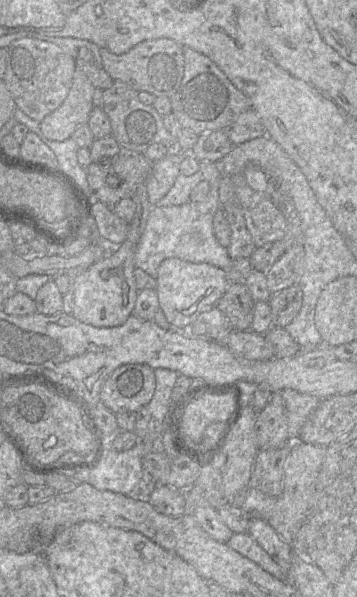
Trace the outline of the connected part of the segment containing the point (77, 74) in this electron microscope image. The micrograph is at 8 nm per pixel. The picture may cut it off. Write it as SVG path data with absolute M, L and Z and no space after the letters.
M75 69L72 86L62 104L40 121L44 136L65 141L75 130L87 124L93 106L94 86L81 69Z

